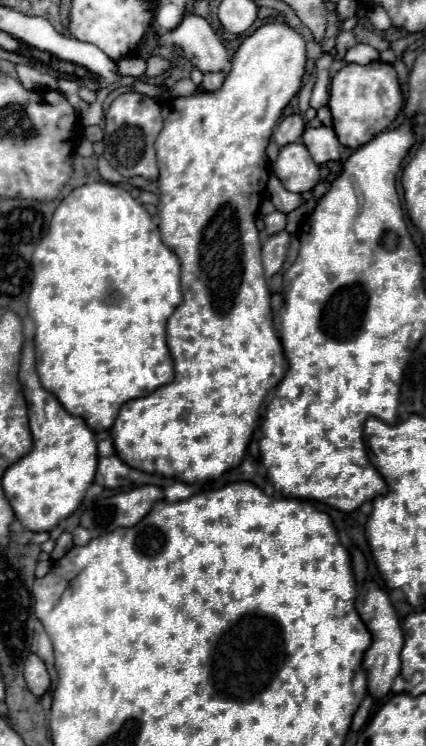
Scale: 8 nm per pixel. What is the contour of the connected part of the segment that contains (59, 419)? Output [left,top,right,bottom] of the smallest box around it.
[2,341,98,531]

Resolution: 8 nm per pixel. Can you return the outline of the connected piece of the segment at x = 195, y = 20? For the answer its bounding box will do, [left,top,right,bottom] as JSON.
[172,13,228,73]

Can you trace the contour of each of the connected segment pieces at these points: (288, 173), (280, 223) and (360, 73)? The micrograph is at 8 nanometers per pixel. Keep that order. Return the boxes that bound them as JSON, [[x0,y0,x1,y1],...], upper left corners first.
[[272,143,320,193],[264,211,286,235],[328,61,402,149]]

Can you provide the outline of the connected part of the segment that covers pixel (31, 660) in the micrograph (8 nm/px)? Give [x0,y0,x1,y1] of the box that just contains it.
[24,655,50,697]

